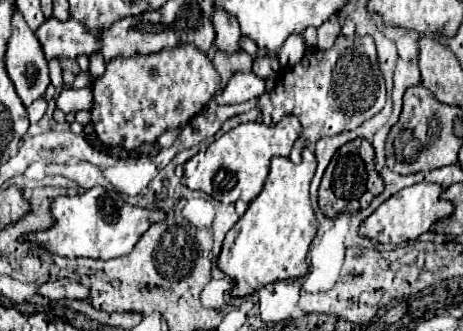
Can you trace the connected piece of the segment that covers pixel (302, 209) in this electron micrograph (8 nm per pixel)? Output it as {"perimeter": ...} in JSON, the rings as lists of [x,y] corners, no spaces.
{"perimeter":[[[304,148],[300,164],[294,164],[290,158],[270,160],[270,174],[262,192],[250,202],[246,214],[226,234],[218,258],[218,268],[234,280],[234,298],[250,296],[270,282],[300,278],[308,272],[306,256],[318,228],[308,194],[316,166],[318,160],[310,148]]]}

